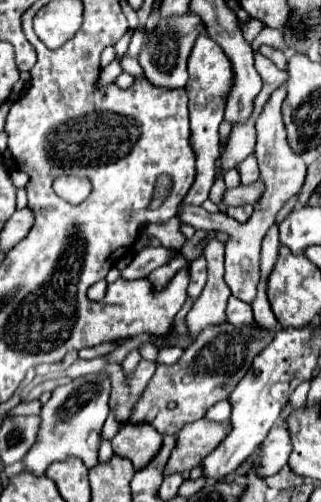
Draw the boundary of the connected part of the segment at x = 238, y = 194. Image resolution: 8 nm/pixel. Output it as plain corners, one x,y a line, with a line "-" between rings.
250,183
250,185
238,185
234,189
226,189
226,195
224,195
224,205
230,207
230,205
244,205
244,203
250,203
254,205
256,199
260,197
264,185
262,183

